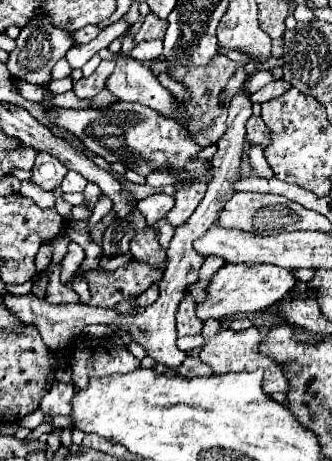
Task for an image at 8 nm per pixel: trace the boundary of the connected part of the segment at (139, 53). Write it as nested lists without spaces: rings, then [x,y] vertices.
[[[156,39],[138,43],[130,52],[130,56],[136,60],[150,61],[160,58],[162,56],[162,53],[163,41]]]

